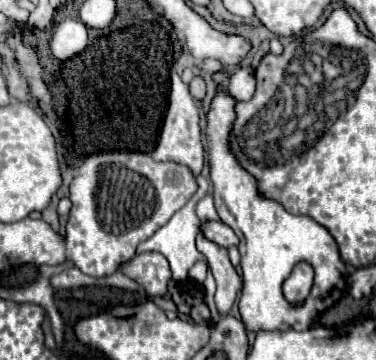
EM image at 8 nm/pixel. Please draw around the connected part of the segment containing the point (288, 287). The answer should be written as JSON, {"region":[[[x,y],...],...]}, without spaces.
{"region":[[[298,263],[290,277],[284,281],[282,285],[282,291],[284,291],[284,297],[292,303],[292,301],[302,301],[308,297],[308,291],[312,289],[312,283],[314,283],[314,271],[312,271],[312,265],[310,263]]]}

